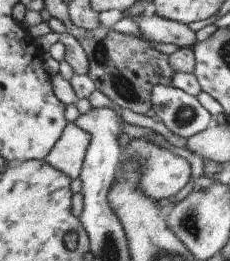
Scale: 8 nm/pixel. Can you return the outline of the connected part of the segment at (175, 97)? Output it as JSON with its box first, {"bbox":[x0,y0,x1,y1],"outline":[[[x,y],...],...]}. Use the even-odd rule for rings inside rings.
{"bbox":[152,84,213,139],"outline":[[[157,84],[152,89],[152,104],[155,118],[160,120],[172,133],[183,139],[189,139],[213,124],[213,116],[199,103],[199,99],[175,86]]]}

